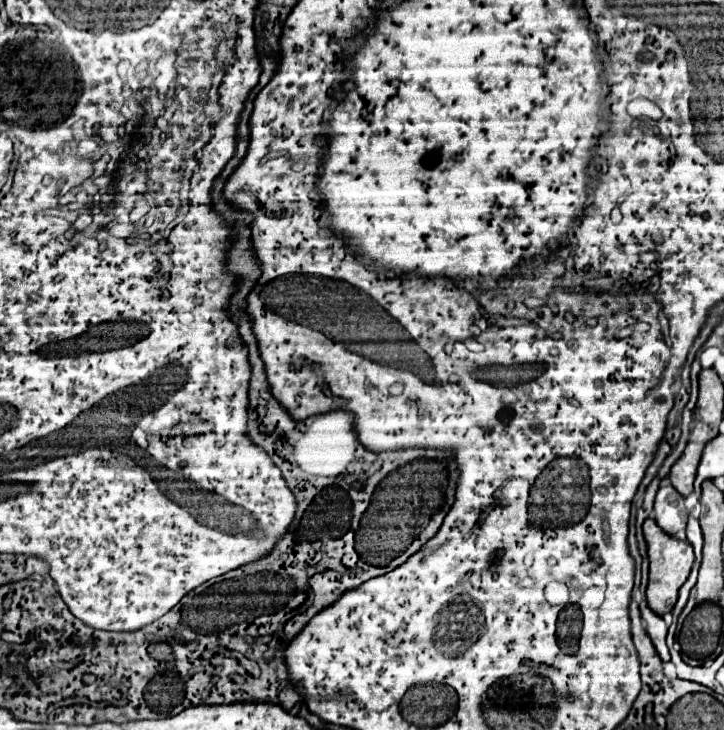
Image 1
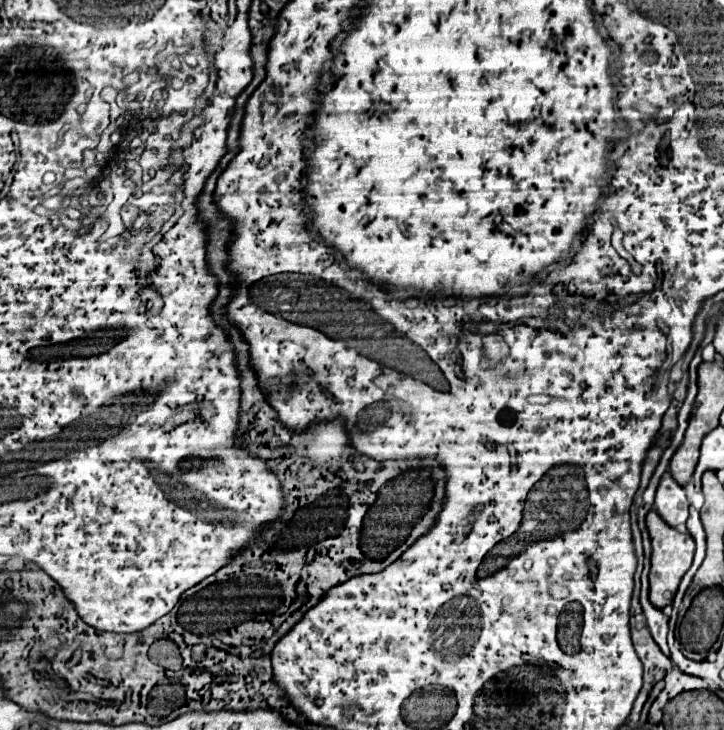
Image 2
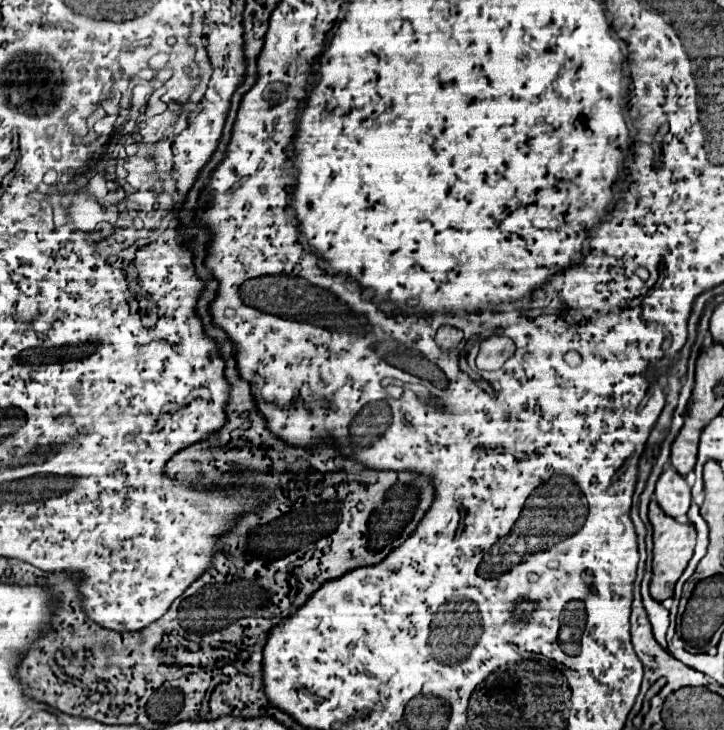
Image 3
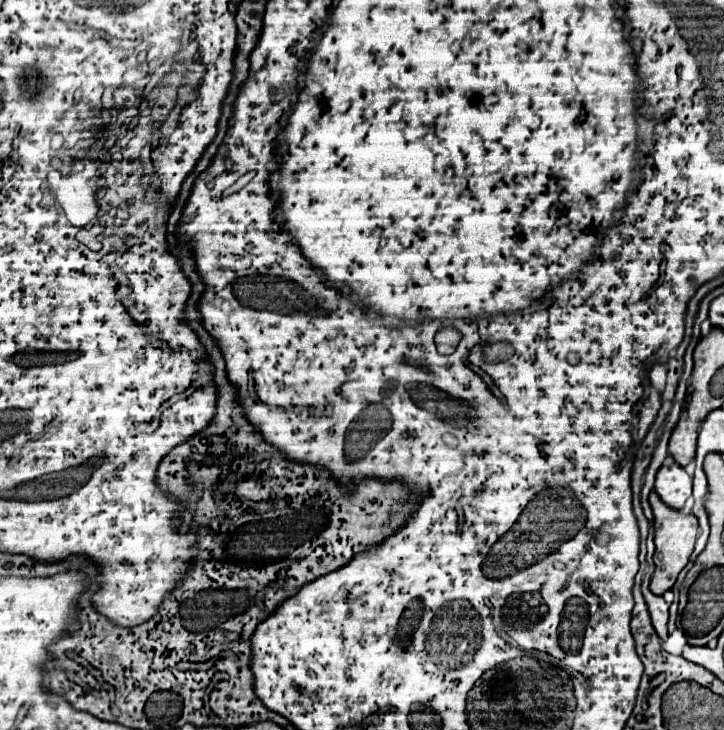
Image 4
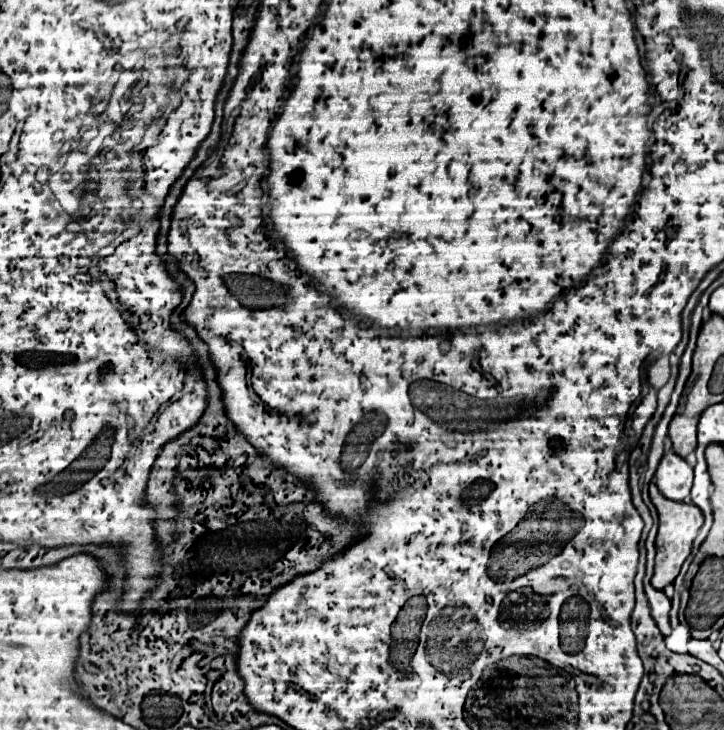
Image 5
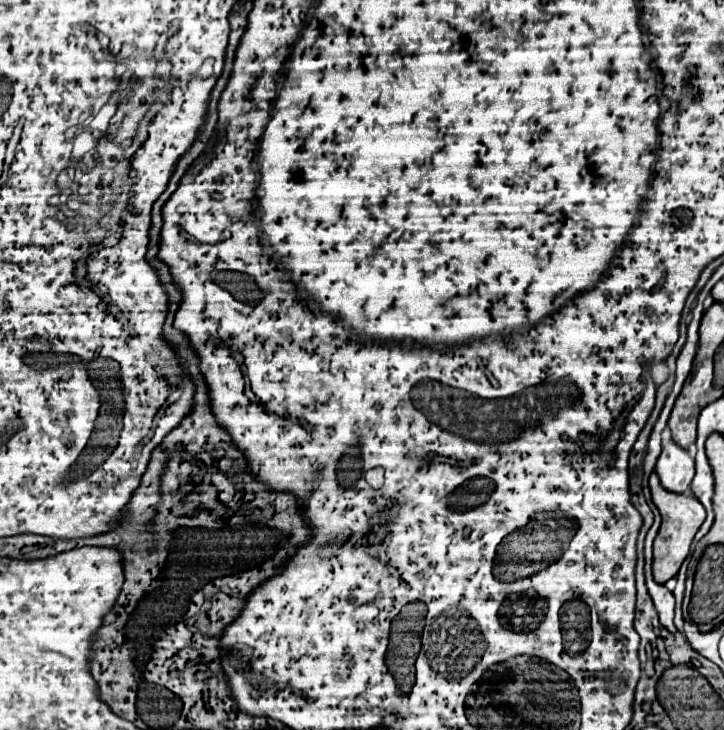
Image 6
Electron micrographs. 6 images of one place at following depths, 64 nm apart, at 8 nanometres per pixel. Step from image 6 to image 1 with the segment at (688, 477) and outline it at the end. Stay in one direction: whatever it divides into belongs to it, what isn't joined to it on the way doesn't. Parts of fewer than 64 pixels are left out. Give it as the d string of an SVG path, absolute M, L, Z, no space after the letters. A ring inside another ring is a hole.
M664 482L656 494L652 518L656 524L670 536L676 536L680 530L686 528L686 508L684 508L684 498L672 488L672 484Z

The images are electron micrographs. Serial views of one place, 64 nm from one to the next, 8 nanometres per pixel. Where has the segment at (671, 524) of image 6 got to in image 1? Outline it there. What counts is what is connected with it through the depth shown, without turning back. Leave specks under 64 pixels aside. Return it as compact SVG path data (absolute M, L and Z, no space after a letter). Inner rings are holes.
M648 518L644 522L642 530L644 530L644 540L648 544L648 560L650 560L650 580L648 580L648 588L646 588L648 606L658 616L664 616L666 612L672 612L672 608L678 600L678 592L680 592L682 584L686 582L686 578L692 570L694 552L692 552L692 546L688 546L686 540L678 540L678 538L664 534L652 518Z

